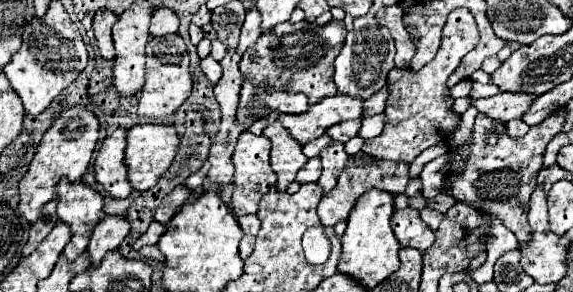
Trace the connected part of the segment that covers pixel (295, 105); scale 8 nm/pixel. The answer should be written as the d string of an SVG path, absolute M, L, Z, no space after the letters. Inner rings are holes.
M245 80L241 88L237 120L245 128L249 128L255 120L265 118L273 110L303 114L305 108L309 108L305 96L289 94L285 90L257 90L249 80Z

